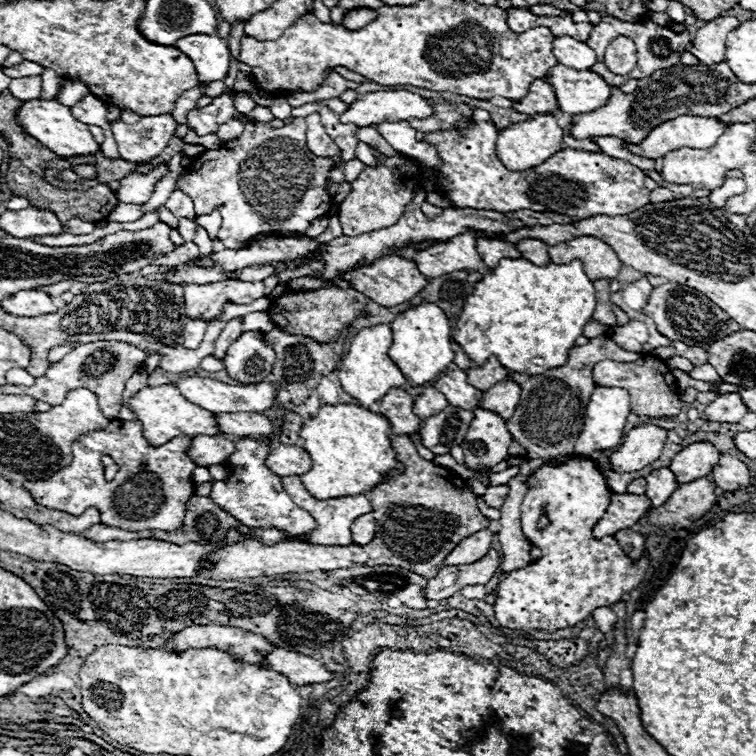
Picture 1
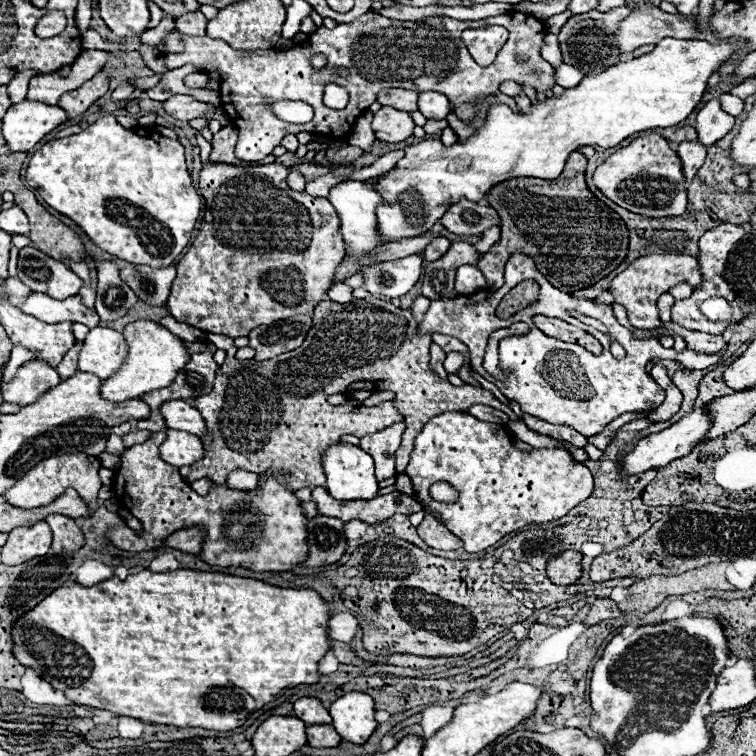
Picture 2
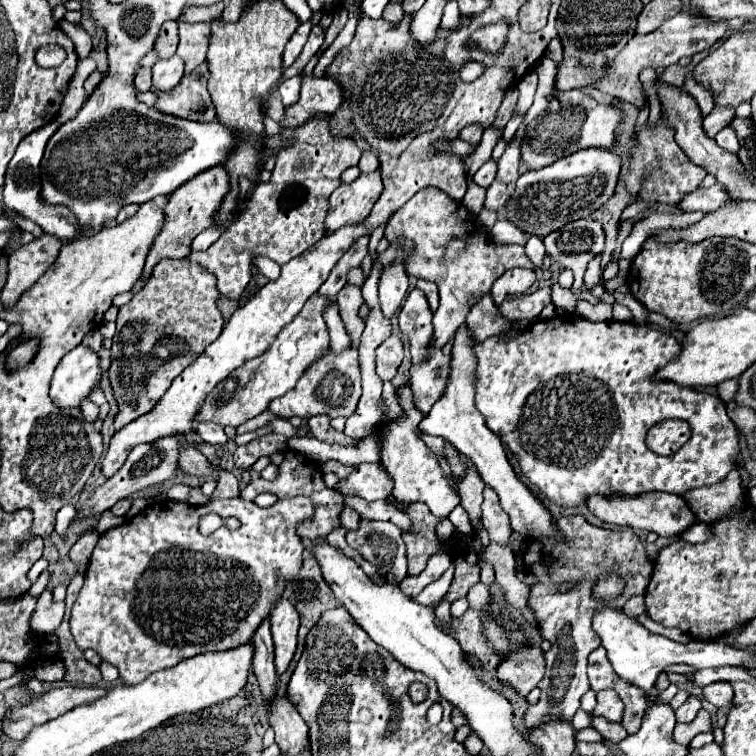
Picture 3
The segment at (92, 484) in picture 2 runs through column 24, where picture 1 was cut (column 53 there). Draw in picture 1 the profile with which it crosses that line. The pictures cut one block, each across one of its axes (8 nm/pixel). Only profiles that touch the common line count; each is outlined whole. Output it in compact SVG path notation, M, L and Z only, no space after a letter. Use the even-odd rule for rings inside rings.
M110 420L110 424L104 430L96 430L92 434L82 434L76 442L72 442L72 462L68 466L64 466L60 472L52 474L46 480L30 480L30 482L26 480L24 488L32 494L36 504L44 504L46 508L60 508L74 516L80 516L80 512L84 512L84 508L98 508L102 522L108 526L128 528L134 532L178 530L182 526L182 520L186 514L186 502L194 494L194 482L190 478L192 478L192 470L196 468L196 464L192 464L192 460L186 454L190 440L192 438L188 438L188 436L176 436L174 440L166 442L164 446L150 448L142 436L142 428L140 428L138 420L132 420L132 422ZM104 454L112 456L114 462L118 464L118 474L110 482L104 482L104 470L100 464L100 458Z

